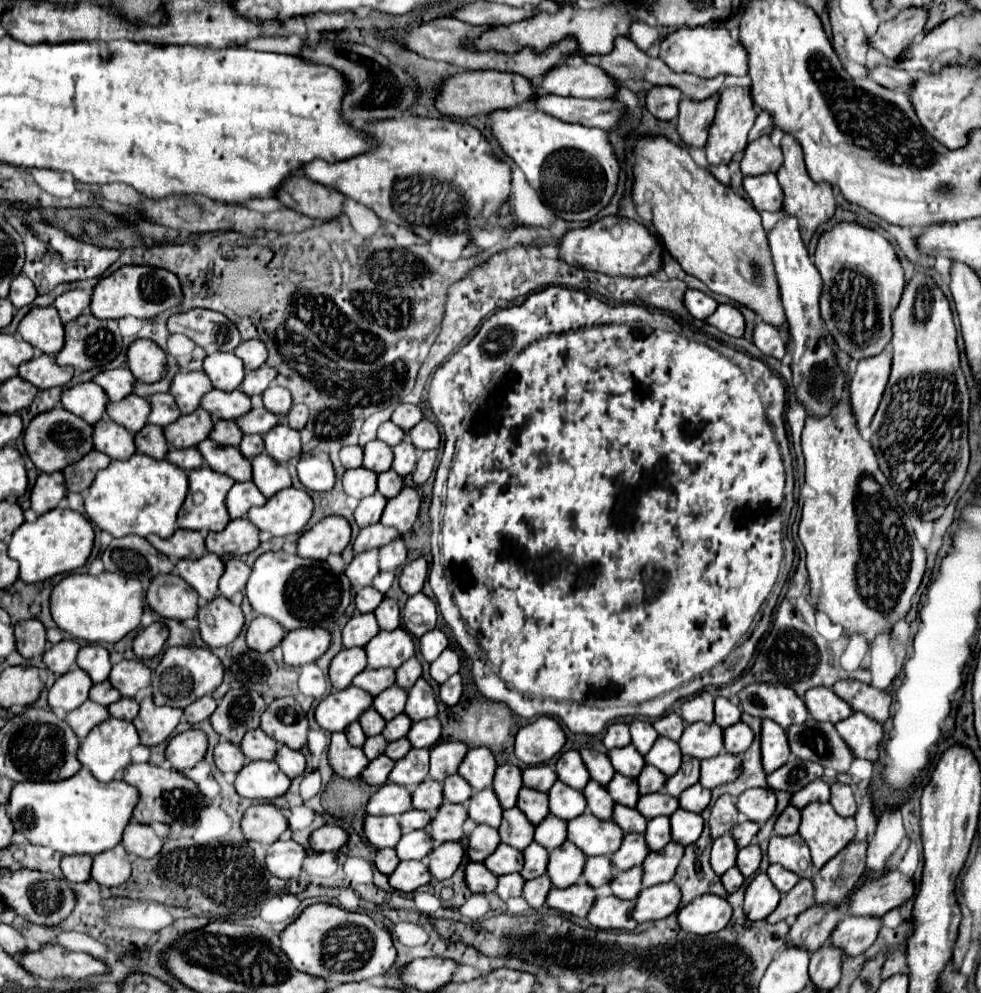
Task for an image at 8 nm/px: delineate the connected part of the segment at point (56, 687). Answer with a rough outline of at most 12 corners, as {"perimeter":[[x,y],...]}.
{"perimeter":[[79,666],[47,692],[49,708],[65,712],[87,700],[91,678]]}

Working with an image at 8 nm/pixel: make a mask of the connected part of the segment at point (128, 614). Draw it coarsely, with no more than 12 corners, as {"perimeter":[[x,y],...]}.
{"perimeter":[[115,572],[69,574],[55,624],[117,642],[141,622],[143,586]]}

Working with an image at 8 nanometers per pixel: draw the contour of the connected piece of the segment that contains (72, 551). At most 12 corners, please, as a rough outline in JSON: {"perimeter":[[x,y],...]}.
{"perimeter":[[69,508],[23,522],[9,540],[27,584],[77,570],[91,522]]}

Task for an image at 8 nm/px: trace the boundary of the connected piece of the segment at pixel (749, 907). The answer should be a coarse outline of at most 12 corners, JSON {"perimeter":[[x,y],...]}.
{"perimeter":[[765,872],[747,886],[743,912],[765,920],[779,892]]}

